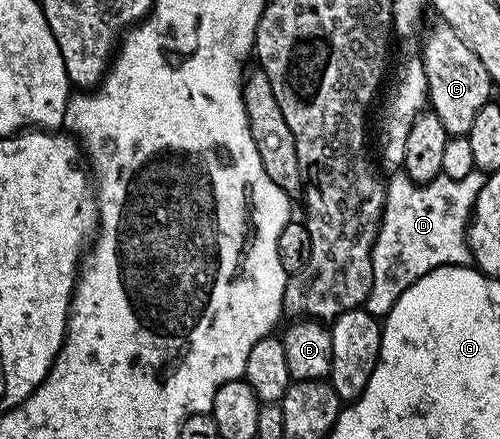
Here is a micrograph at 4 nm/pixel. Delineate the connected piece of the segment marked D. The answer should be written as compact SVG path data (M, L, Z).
M475 171L464 179L437 177L427 185L417 185L405 175L394 175L386 185L382 221L372 251L372 291L365 309L373 317L385 318L400 295L418 277L442 265L465 265L471 260L466 243L466 227L474 211L474 200L482 189L483 174Z

